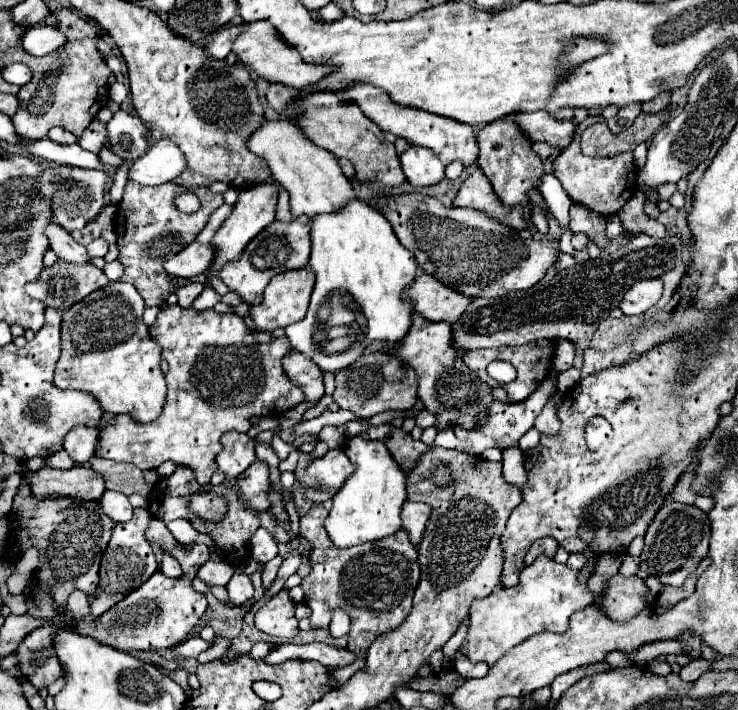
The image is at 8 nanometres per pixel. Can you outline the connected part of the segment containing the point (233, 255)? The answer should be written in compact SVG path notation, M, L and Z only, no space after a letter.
M274 181L270 183L258 183L258 185L252 185L248 189L240 189L238 193L238 203L234 205L234 211L230 213L230 217L222 223L222 227L216 231L214 239L212 239L212 245L216 247L216 257L214 257L214 263L212 267L206 271L208 279L206 283L212 285L212 289L218 293L218 295L226 295L228 293L228 287L224 283L220 283L218 279L218 271L222 269L224 263L228 261L236 261L242 253L242 249L264 229L268 227L272 221L274 221L274 211L276 211L276 203L278 203L278 189L274 187Z

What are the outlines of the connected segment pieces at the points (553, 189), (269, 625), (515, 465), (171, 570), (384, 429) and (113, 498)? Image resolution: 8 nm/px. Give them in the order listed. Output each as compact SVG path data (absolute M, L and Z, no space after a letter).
M544 173L544 175L542 175L542 181L540 181L538 191L542 193L542 197L544 197L544 201L546 201L548 209L550 209L550 211L554 213L554 217L558 219L560 227L562 227L562 229L564 229L564 227L568 227L568 223L570 223L569 209L572 204L572 200L564 189L562 189L560 181L558 181L554 175Z
M282 589L256 611L256 627L278 639L294 639L300 633L294 615L294 601L290 599L288 589Z
M520 447L502 451L502 463L504 463L504 479L508 483L520 487L528 481L528 475L524 469L524 453Z
M162 553L162 563L160 563L160 569L162 569L162 573L166 575L166 577L180 577L182 575L182 569L180 569L180 565L178 565L178 561L172 557L172 555L168 555L168 553Z
M390 423L370 427L364 433L360 433L360 437L366 439L366 441L382 441L388 447L390 455L394 457L394 461L406 473L416 465L416 459L420 459L420 455L430 449L422 441L414 441L410 435L406 435L402 429L398 429L398 427L390 425Z
M104 491L104 495L100 497L100 507L110 519L114 519L114 523L126 523L128 519L132 519L134 511L128 497L118 491Z

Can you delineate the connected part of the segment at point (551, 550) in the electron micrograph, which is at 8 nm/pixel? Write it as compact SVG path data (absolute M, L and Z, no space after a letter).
M542 537L542 539L538 539L538 541L532 543L532 547L530 547L528 553L526 553L524 563L530 565L538 555L546 555L546 557L552 559L552 557L556 555L556 549L558 549L558 543L556 543L552 537Z

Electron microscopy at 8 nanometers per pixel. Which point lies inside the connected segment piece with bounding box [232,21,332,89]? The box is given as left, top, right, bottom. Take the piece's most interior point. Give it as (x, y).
(259, 48)

